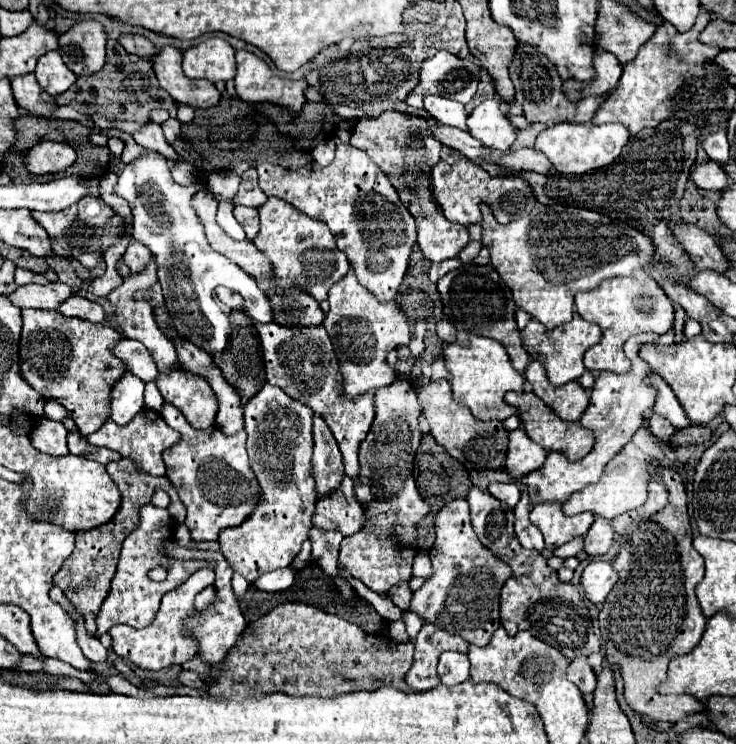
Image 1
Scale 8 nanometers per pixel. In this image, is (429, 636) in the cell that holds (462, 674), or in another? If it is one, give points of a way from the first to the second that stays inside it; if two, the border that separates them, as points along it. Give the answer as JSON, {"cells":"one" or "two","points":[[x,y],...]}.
{"cells":"two","points":[[442,683],[437,672],[439,656],[444,651],[449,650],[468,653]]}

